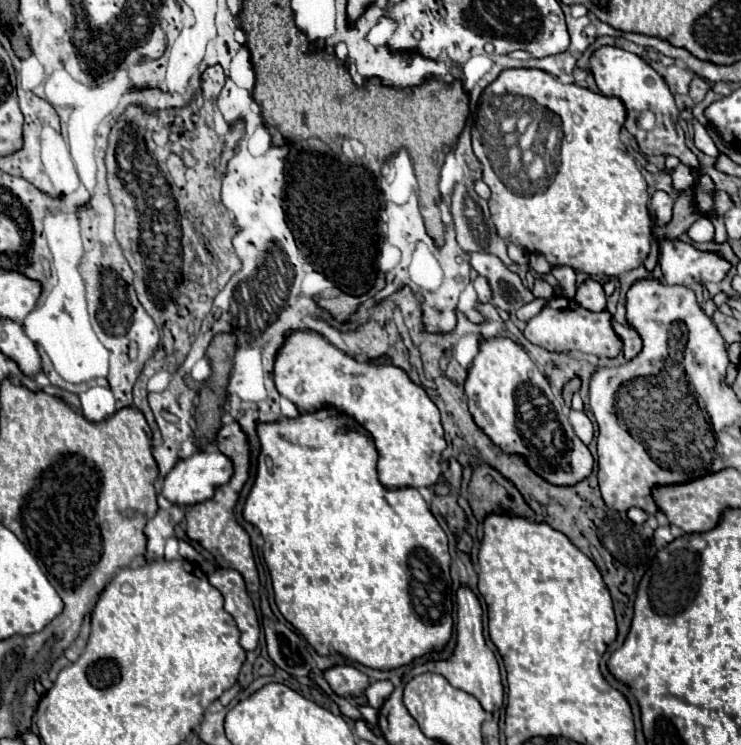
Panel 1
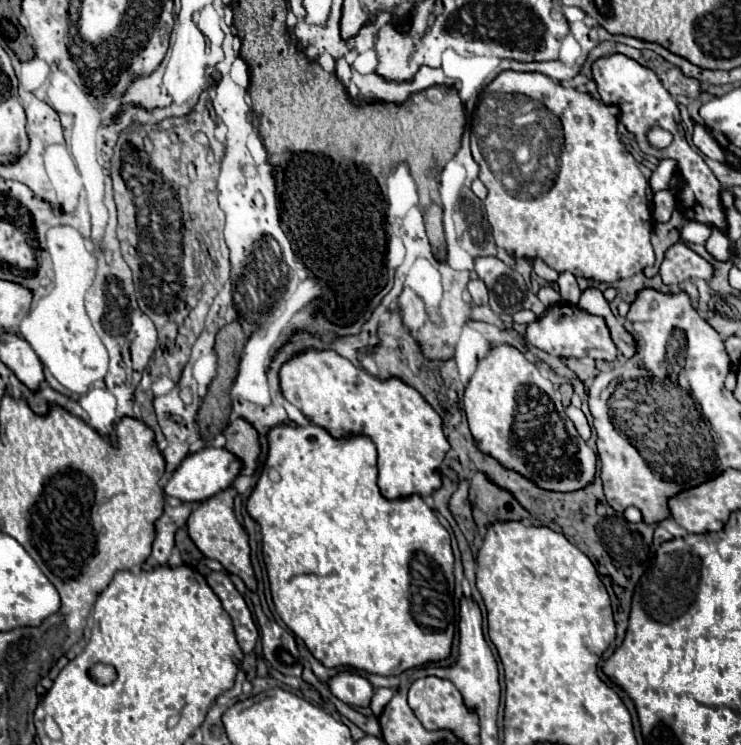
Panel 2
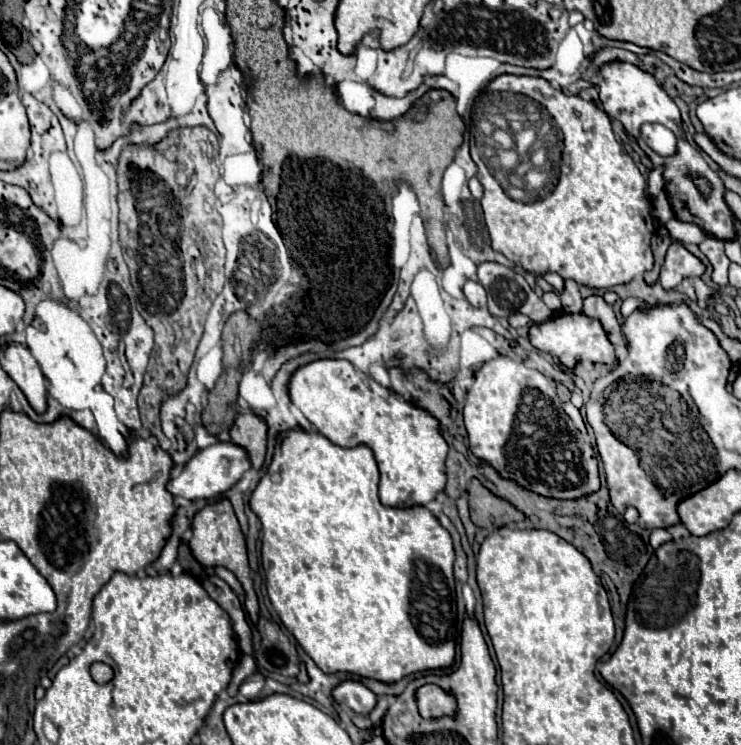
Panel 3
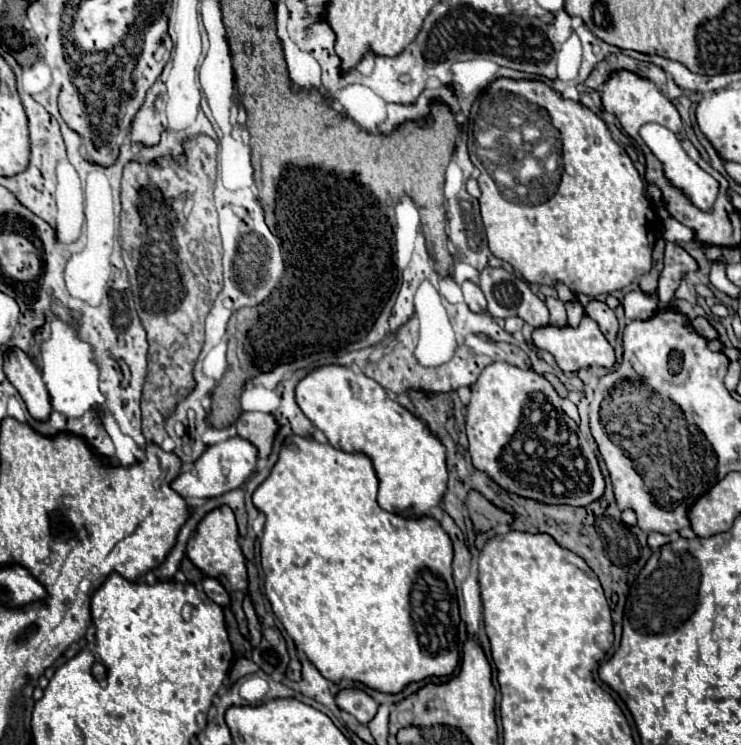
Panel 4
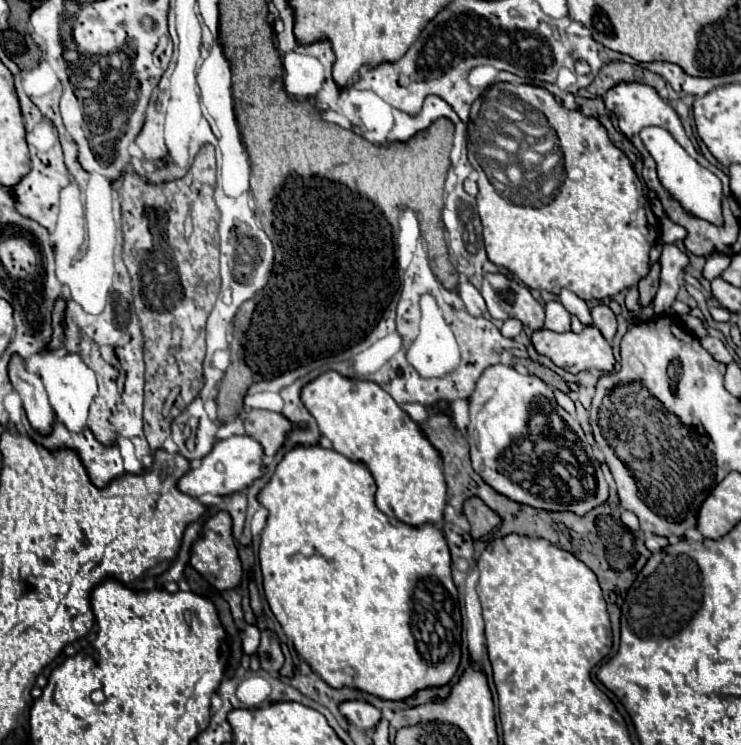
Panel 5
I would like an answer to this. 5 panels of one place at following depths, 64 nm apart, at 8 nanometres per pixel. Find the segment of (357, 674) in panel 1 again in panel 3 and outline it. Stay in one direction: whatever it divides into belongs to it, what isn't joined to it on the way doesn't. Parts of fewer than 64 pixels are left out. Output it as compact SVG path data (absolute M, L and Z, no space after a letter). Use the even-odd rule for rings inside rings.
M346 680L340 686L336 686L332 696L336 702L346 704L350 710L354 710L356 714L362 714L362 716L370 716L370 712L376 706L376 694L354 680Z

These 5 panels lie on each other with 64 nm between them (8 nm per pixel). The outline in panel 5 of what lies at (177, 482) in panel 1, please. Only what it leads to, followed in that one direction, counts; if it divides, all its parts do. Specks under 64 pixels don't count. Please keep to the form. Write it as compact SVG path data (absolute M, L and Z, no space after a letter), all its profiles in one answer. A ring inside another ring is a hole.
M232 436L226 440L218 440L210 452L210 456L202 458L202 466L184 474L178 482L178 488L190 496L202 494L234 494L248 488L254 480L264 476L264 448L252 436Z

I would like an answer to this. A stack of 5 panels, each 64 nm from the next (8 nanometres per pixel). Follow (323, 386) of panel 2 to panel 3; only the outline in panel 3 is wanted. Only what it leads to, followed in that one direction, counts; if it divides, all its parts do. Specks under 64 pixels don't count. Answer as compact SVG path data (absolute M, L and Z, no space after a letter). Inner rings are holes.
M316 360L290 380L292 404L342 448L368 446L380 470L380 502L392 508L426 506L446 486L448 444L438 436L438 424L400 396L388 392L370 376L356 372L348 360Z

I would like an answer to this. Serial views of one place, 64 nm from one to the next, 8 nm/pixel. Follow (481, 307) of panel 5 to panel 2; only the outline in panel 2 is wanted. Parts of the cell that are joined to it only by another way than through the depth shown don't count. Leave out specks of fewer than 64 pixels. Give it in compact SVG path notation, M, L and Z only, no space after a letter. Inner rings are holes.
M470 280L466 288L468 288L474 304L478 304L478 306L488 304L488 292L486 292L486 286L482 284L482 280Z

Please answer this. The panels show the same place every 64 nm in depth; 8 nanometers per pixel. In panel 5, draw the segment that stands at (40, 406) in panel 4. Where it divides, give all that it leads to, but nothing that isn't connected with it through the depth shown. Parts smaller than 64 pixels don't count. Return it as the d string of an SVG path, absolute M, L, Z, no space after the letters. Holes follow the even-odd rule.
M14 356L10 362L10 382L22 396L24 412L30 422L30 426L38 434L50 434L54 426L54 410L50 408L44 384L38 374L32 374L26 370L20 356Z

